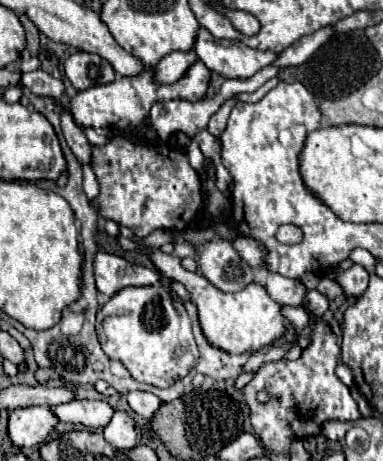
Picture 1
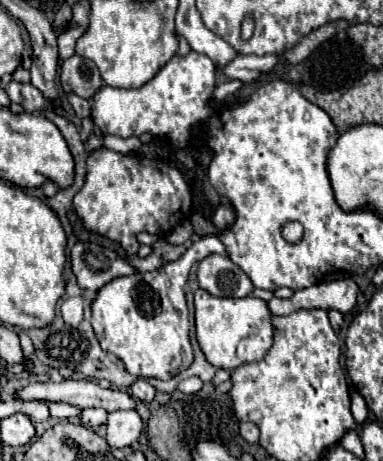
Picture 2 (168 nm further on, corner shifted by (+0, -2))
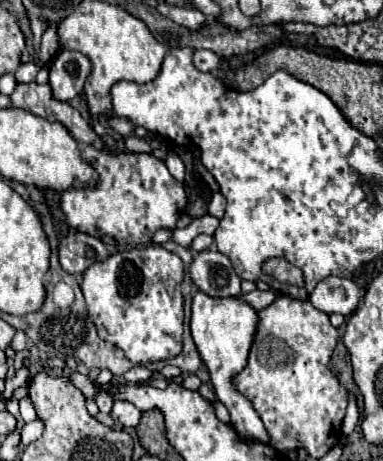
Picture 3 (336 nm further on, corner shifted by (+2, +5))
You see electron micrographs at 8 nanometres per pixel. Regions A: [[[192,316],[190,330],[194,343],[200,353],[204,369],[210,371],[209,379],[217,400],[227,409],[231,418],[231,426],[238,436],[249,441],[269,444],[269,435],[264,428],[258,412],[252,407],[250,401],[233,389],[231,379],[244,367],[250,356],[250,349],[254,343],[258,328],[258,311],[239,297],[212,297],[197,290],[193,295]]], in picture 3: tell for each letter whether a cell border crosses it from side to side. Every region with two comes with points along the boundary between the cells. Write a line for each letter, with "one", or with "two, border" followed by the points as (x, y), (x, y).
A: one

